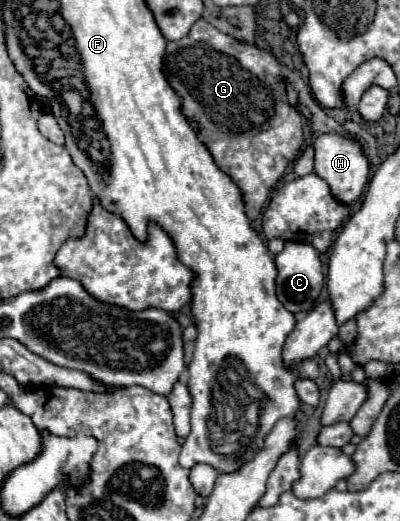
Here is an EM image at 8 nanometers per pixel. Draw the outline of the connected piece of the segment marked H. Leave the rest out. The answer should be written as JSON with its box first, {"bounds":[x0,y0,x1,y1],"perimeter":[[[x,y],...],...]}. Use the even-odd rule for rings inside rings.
{"bounds":[313,134,369,204],"perimeter":[[[321,134],[313,140],[313,150],[315,150],[315,172],[321,178],[325,178],[325,182],[331,188],[331,194],[343,204],[355,202],[369,180],[369,164],[361,144],[343,138],[339,134]]]}

